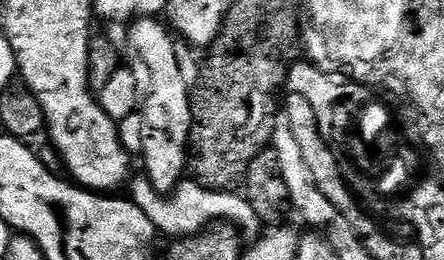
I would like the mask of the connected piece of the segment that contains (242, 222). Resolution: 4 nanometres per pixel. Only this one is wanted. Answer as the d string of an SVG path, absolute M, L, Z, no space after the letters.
M140 177L132 179L133 194L131 193L131 201L145 213L147 220L151 220L151 224L162 235L188 236L190 234L200 234L210 224L220 222L232 224L244 231L246 235L257 233L257 235L260 235L262 233L263 223L261 219L251 208L248 198L240 193L228 190L208 190L196 180L185 180L170 193L174 194L168 198L165 195L168 193L158 189L154 183L149 181L148 177Z

